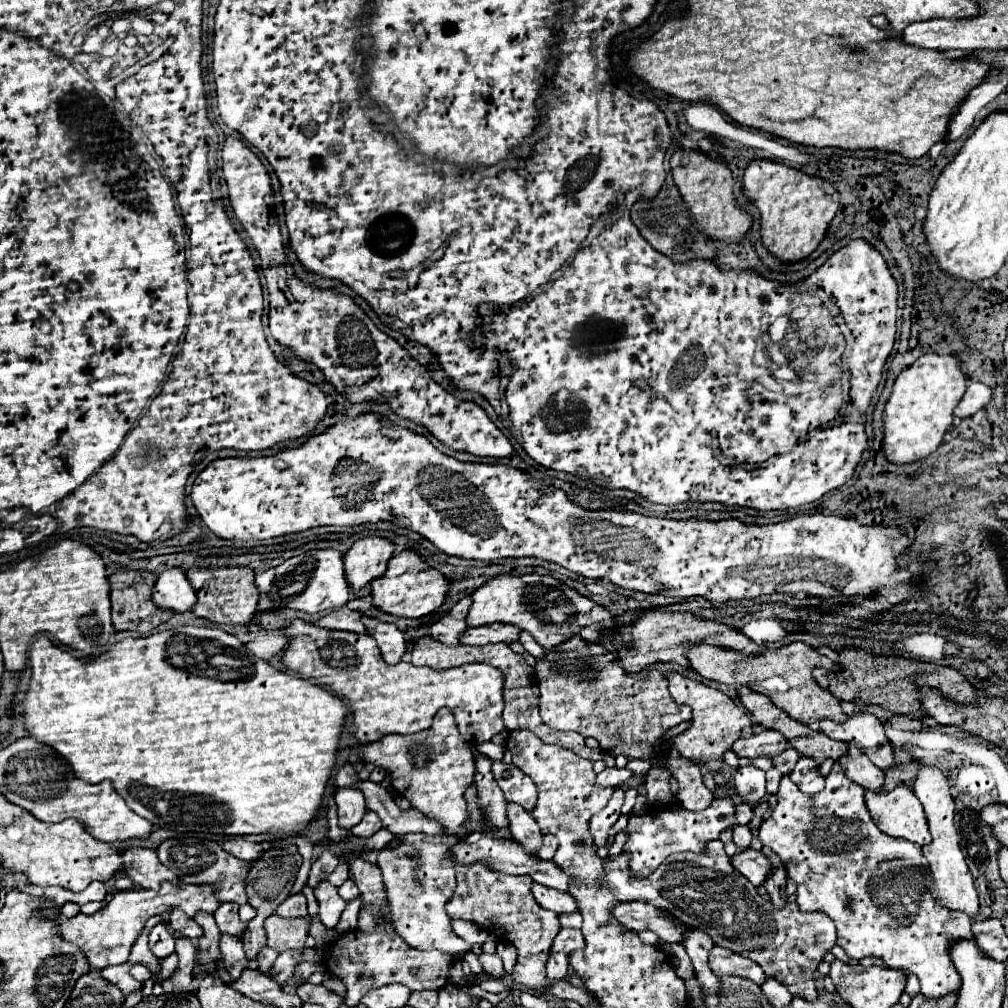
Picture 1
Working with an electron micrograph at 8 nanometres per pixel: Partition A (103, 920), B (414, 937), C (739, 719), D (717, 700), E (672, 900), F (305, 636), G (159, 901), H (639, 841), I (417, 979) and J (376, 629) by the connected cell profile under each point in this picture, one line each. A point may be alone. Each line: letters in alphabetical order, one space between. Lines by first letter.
A G
B
C D
E
F
H
I
J

